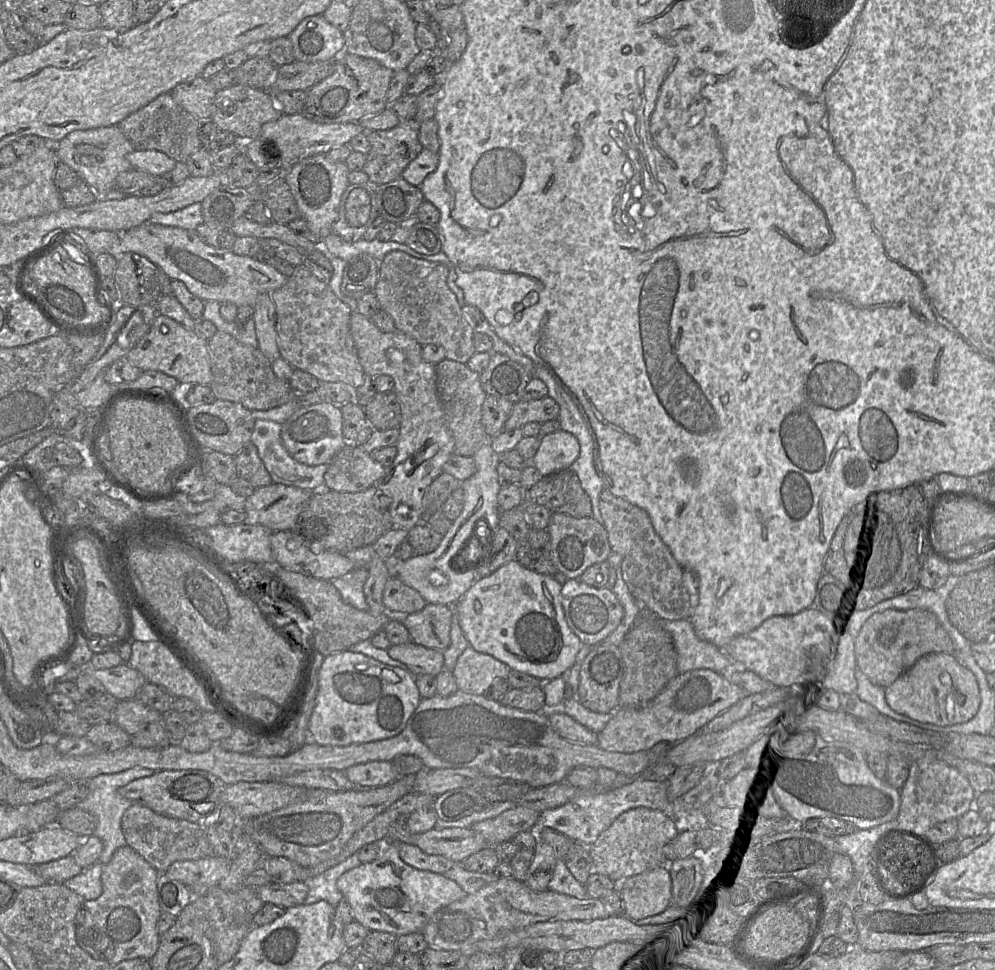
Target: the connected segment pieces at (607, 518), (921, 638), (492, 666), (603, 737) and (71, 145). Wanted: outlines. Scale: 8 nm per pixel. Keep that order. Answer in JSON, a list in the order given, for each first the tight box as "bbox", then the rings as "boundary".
[{"bbox":[599,489,699,620],"boundary":[[[603,489],[599,499],[611,552],[621,556],[622,577],[634,599],[649,614],[664,620],[690,619],[699,602],[697,575],[683,568],[656,533],[647,512]]]},{"bbox":[857,609,955,687],"boundary":[[[886,609],[874,615],[864,632],[861,632],[857,668],[873,684],[889,687],[920,657],[932,652],[955,656],[953,641],[933,612],[923,609]]]},{"bbox":[453,646,511,695],"boundary":[[[468,646],[457,659],[453,675],[458,690],[484,695],[496,679],[506,679],[511,670],[504,662]]]},{"bbox":[596,669,745,753],"boundary":[[[710,669],[678,673],[647,705],[640,708],[618,707],[598,733],[596,745],[611,752],[633,753],[649,750],[662,741],[677,743],[701,730],[745,695],[742,688]]]},{"bbox":[56,125,134,201],"boundary":[[[118,125],[74,130],[58,142],[56,156],[58,161],[72,168],[80,179],[90,186],[96,200],[104,201],[105,195],[114,188],[116,177],[132,169],[126,155],[134,150],[131,142]]]}]

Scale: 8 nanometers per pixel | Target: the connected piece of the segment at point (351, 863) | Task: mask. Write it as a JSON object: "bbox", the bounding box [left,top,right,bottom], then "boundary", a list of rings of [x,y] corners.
{"bbox":[303,851,361,907],"boundary":[[[357,851],[345,861],[330,867],[318,875],[311,876],[307,881],[303,881],[309,888],[304,904],[312,904],[323,900],[336,907],[344,899],[343,894],[337,887],[339,877],[360,864],[361,861]]]}

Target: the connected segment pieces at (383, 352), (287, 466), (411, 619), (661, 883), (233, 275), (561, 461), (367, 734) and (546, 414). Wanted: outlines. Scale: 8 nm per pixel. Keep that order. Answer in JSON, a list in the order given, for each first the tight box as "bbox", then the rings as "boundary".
[{"bbox":[350,311,454,531],"boundary":[[[359,311],[353,312],[350,319],[350,332],[358,352],[360,363],[366,375],[372,377],[389,375],[394,379],[394,392],[401,405],[401,424],[396,443],[397,455],[386,477],[377,485],[383,494],[392,498],[390,516],[393,528],[409,531],[423,521],[423,498],[427,488],[443,472],[446,461],[454,454],[454,439],[445,422],[444,411],[436,388],[436,365],[422,357],[422,345],[406,333],[395,330],[383,332],[372,320]]]},{"bbox":[251,419,328,491],"boundary":[[[256,419],[251,442],[257,447],[273,483],[299,487],[308,491],[324,488],[328,464],[309,466],[294,459],[281,438],[282,424]]]},{"bbox":[402,604,453,652],"boundary":[[[427,604],[421,611],[407,614],[402,623],[408,629],[412,642],[443,652],[451,642],[453,614],[452,606]]]},{"bbox":[618,867,671,922],"boundary":[[[664,867],[624,879],[618,884],[623,914],[634,922],[660,914],[669,908],[671,888],[671,876]]]},{"bbox":[113,222,288,307],"boundary":[[[144,222],[127,231],[113,232],[119,233],[121,253],[135,252],[148,258],[172,280],[183,282],[192,294],[203,301],[227,301],[236,306],[254,307],[260,294],[272,293],[282,287],[288,278],[256,258],[205,244],[196,231]]]},{"bbox":[531,429,580,476],"boundary":[[[559,429],[540,439],[540,445],[531,460],[542,476],[569,469],[578,458],[580,445],[576,437]]]},{"bbox":[310,651,421,746],"boundary":[[[342,651],[324,658],[318,675],[310,742],[348,746],[394,737],[405,728],[421,696],[409,671],[384,664],[362,653]]]},{"bbox":[503,396,559,430],"boundary":[[[550,396],[537,400],[520,400],[514,403],[511,415],[505,422],[503,430],[521,428],[529,422],[542,424],[557,419],[558,415],[559,405]]]}]

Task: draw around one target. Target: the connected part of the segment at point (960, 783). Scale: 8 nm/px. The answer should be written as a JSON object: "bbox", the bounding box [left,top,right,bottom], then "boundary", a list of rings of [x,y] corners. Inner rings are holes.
{"bbox":[897,761,977,833],"boundary":[[[942,761],[911,762],[908,779],[900,789],[901,804],[897,829],[927,833],[934,825],[958,819],[974,807],[977,793],[968,779],[956,768]]]}

